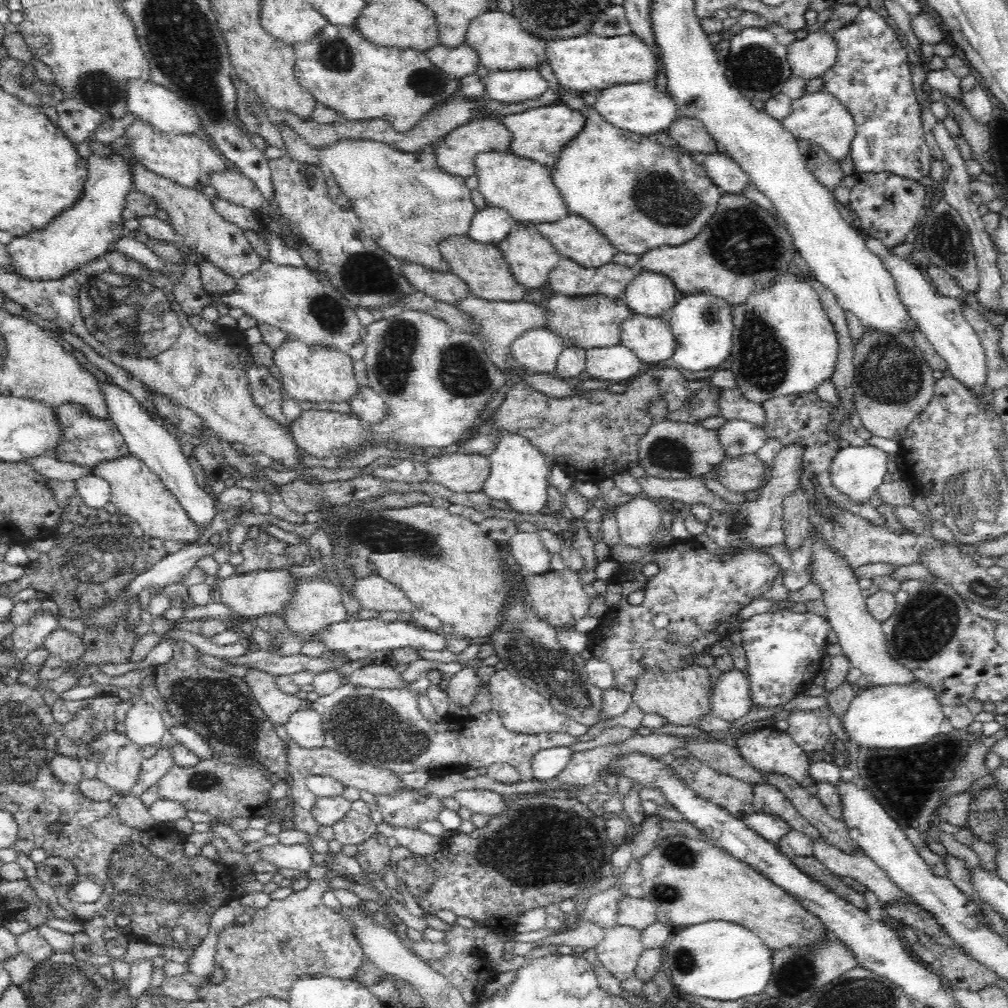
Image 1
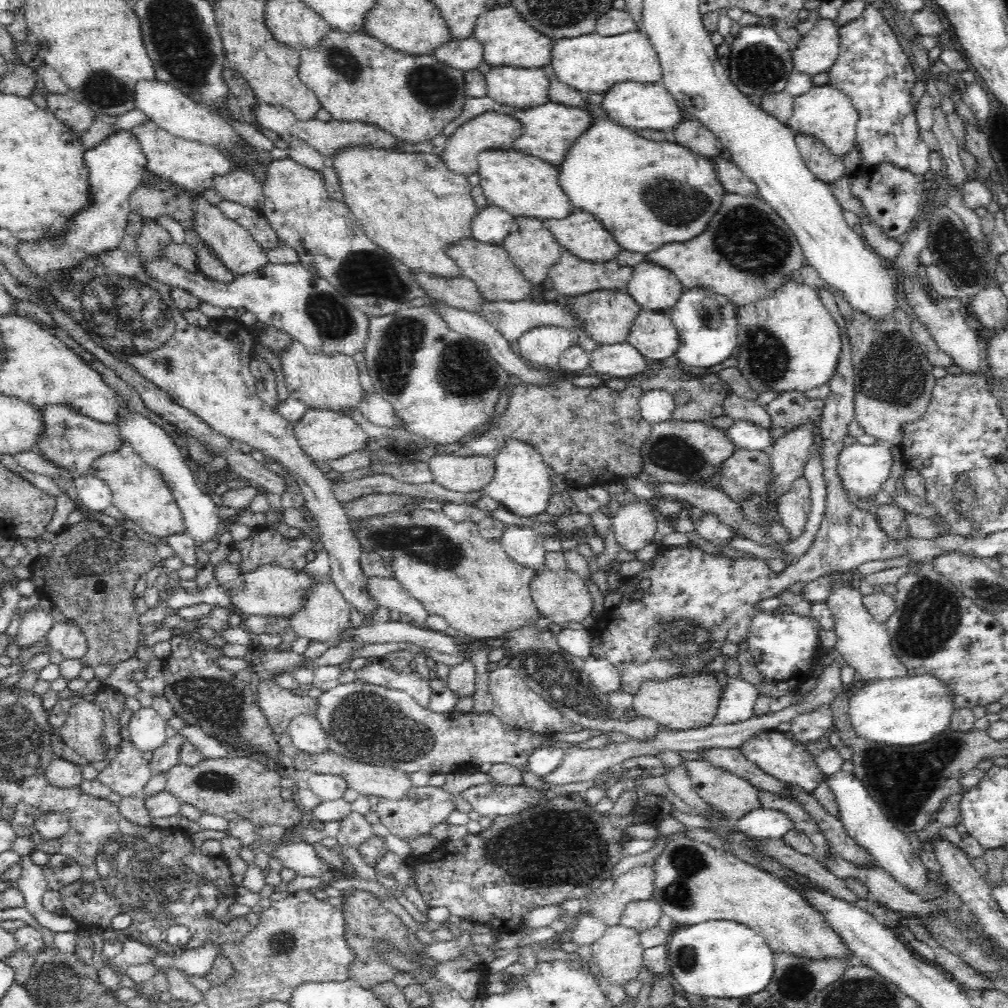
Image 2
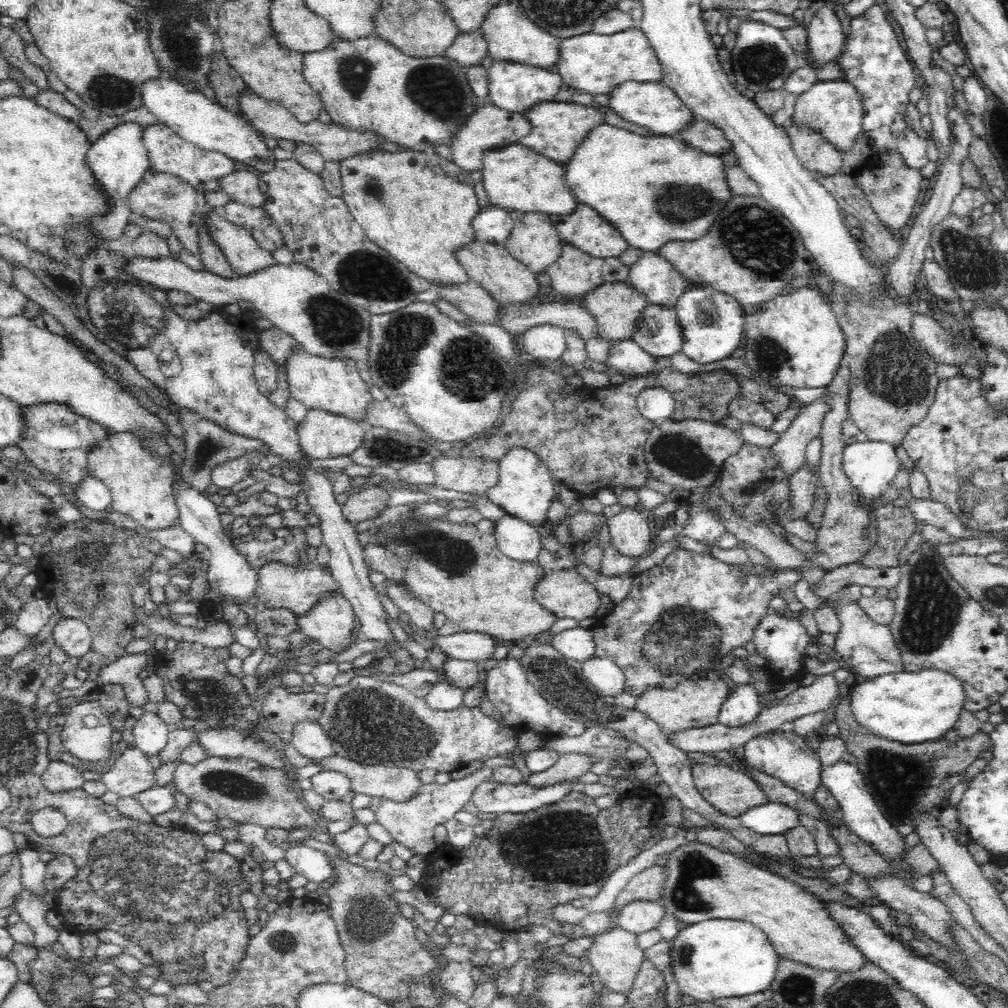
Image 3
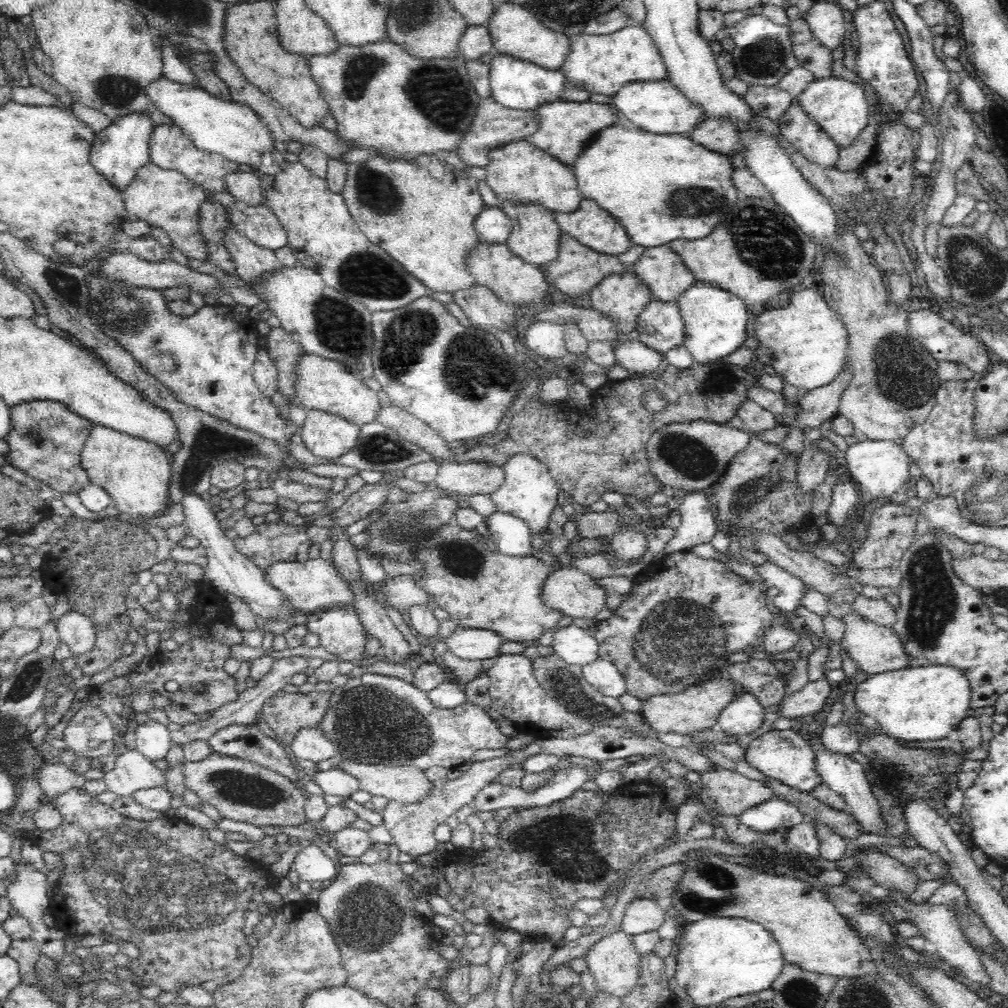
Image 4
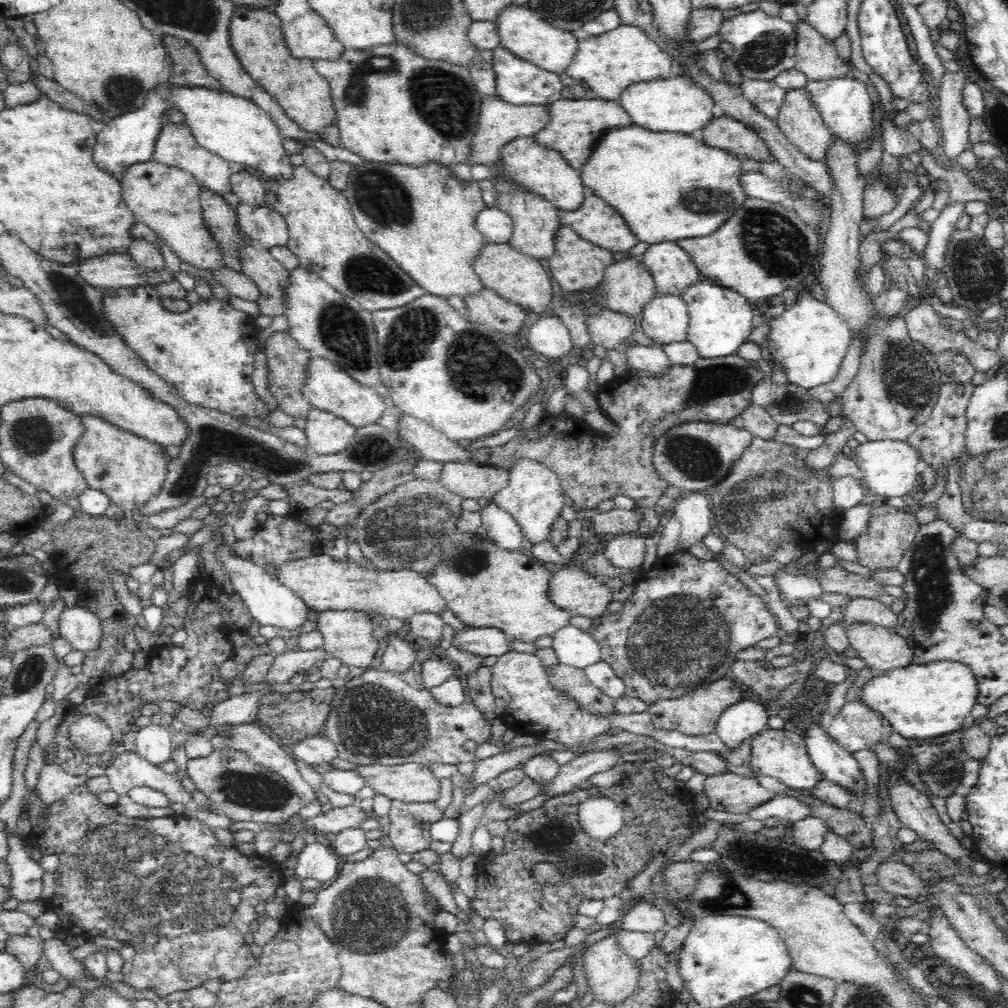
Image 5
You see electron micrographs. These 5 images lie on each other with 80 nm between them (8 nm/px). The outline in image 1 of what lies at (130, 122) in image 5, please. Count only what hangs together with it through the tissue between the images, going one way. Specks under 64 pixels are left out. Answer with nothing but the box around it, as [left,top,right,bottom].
[6,143,135,281]

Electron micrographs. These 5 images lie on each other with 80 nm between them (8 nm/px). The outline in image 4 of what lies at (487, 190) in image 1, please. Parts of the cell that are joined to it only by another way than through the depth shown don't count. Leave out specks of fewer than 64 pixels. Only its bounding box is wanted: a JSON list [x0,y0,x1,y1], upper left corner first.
[485,139,583,214]

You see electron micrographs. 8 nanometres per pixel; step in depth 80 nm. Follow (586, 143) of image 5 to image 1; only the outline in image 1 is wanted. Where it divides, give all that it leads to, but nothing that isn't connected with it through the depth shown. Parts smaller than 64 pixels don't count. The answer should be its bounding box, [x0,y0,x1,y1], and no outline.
[500,103,586,170]

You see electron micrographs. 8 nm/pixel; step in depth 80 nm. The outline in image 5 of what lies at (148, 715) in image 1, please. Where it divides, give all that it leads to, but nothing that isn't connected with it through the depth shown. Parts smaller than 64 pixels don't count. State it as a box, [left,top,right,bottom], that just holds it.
[136,724,173,765]

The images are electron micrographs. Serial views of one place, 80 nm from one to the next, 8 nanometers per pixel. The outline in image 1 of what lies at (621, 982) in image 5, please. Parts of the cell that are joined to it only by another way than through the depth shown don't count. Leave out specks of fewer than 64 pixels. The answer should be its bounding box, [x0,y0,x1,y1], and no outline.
[594,925,644,981]

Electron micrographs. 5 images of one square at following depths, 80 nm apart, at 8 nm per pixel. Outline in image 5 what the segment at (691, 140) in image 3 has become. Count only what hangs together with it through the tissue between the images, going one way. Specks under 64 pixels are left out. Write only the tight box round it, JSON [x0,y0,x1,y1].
[698,115,772,161]

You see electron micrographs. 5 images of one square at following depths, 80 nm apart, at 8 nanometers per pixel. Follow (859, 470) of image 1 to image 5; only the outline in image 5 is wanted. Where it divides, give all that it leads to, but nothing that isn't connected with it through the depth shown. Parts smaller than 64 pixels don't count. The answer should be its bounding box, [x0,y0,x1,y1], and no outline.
[854,439,923,499]

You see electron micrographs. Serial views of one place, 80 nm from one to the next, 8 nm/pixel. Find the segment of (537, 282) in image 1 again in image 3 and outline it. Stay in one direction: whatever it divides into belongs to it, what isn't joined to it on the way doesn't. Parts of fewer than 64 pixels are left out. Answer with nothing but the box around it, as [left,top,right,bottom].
[504,212,562,276]

